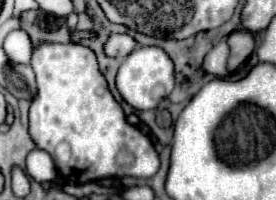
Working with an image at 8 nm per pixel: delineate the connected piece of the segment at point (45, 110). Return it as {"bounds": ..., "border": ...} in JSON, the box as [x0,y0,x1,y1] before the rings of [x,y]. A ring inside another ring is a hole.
{"bounds":[30,42,160,184],"border":[[[44,42],[34,50],[30,66],[36,74],[36,96],[30,102],[30,138],[36,144],[36,148],[48,152],[54,158],[56,168],[64,176],[64,180],[70,178],[74,182],[84,184],[84,182],[94,182],[100,178],[120,178],[120,176],[150,178],[158,172],[160,160],[150,138],[126,122],[126,116],[120,104],[110,94],[108,84],[98,70],[96,56],[90,48],[82,44],[46,44]],[[60,144],[68,144],[70,156],[66,160],[56,158],[56,148]],[[120,150],[128,150],[134,154],[134,160],[128,168],[118,164]]]}

